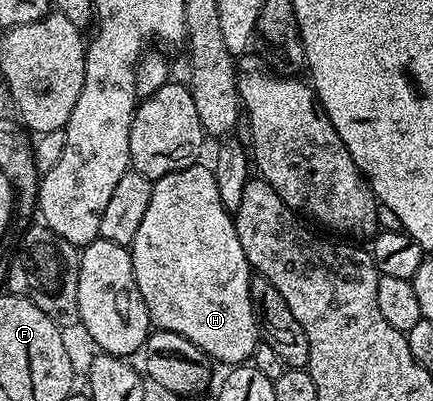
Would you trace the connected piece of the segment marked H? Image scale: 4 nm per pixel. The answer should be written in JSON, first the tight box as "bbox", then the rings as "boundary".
{"bbox":[130,163,262,367],"boundary":[[[197,163],[186,167],[182,171],[174,171],[170,175],[157,177],[152,181],[150,207],[146,207],[146,215],[142,219],[142,224],[138,226],[138,235],[134,235],[130,252],[132,254],[132,266],[134,267],[134,279],[138,283],[138,291],[148,308],[148,320],[156,329],[174,331],[174,335],[182,335],[186,339],[190,339],[190,343],[197,345],[213,362],[221,361],[224,367],[235,367],[251,358],[252,352],[254,352],[262,337],[256,320],[256,312],[252,309],[252,300],[250,299],[250,283],[254,273],[242,251],[242,243],[238,243],[238,231],[236,230],[233,214],[228,213],[226,207],[222,207],[222,199],[218,199],[216,174],[209,166],[207,169],[204,163]]]}

